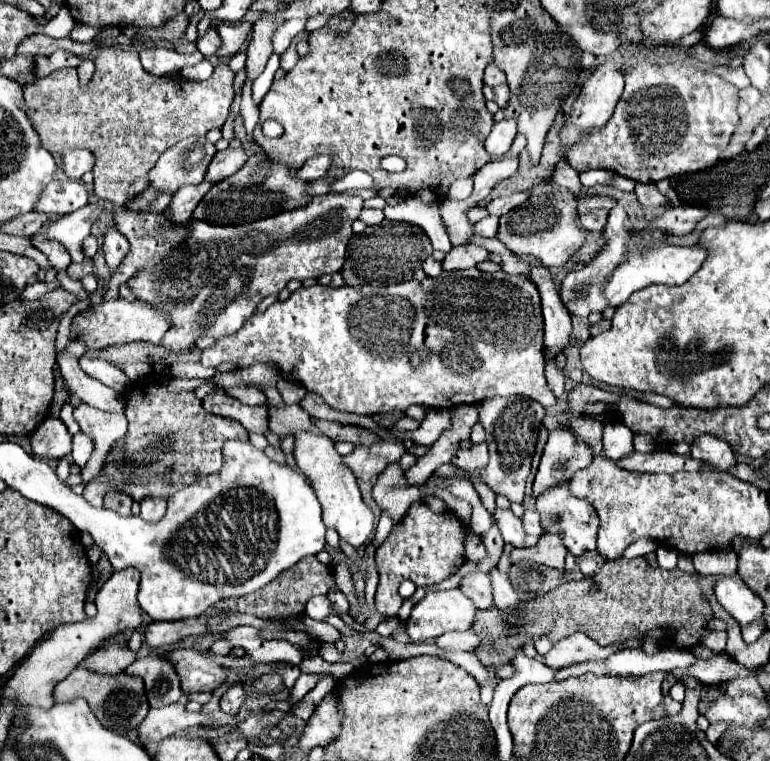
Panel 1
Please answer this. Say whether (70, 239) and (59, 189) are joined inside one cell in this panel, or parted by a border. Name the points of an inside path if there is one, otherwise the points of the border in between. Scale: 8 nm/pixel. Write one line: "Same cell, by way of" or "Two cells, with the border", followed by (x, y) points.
Two cells, with the border (56, 217), (64, 212), (71, 212), (75, 211), (75, 209), (83, 208), (84, 206), (87, 206), (91, 201)

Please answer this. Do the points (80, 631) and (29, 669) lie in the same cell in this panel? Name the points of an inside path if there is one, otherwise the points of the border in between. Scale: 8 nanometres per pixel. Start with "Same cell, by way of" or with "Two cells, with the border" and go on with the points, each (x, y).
Same cell, by way of (73, 632)

